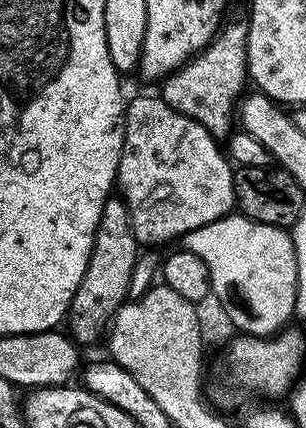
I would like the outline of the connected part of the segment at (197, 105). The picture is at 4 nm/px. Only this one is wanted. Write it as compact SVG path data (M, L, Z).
M224 23L202 52L192 56L162 81L161 95L173 110L201 122L212 134L220 134L232 127L231 111L236 111L237 101L245 92L243 87L248 87L248 84L247 24Z

